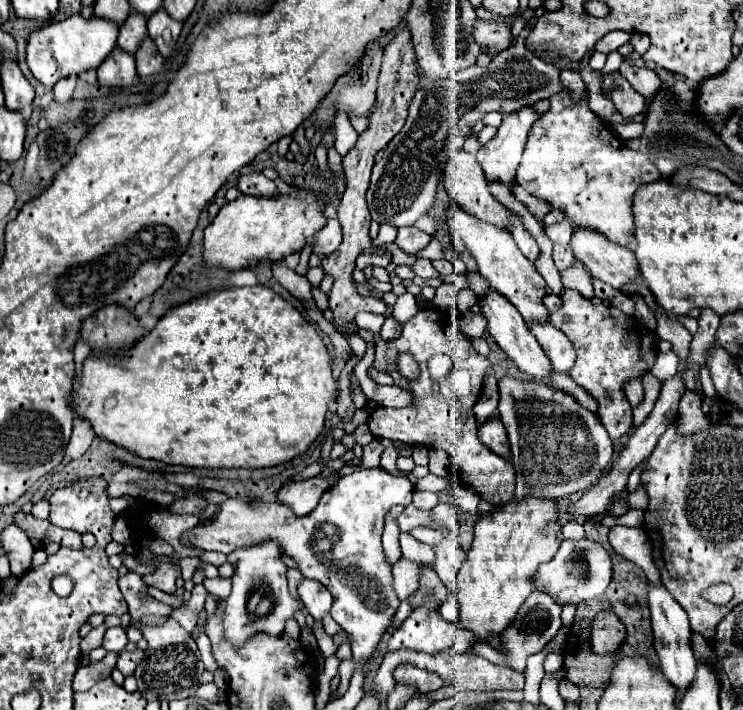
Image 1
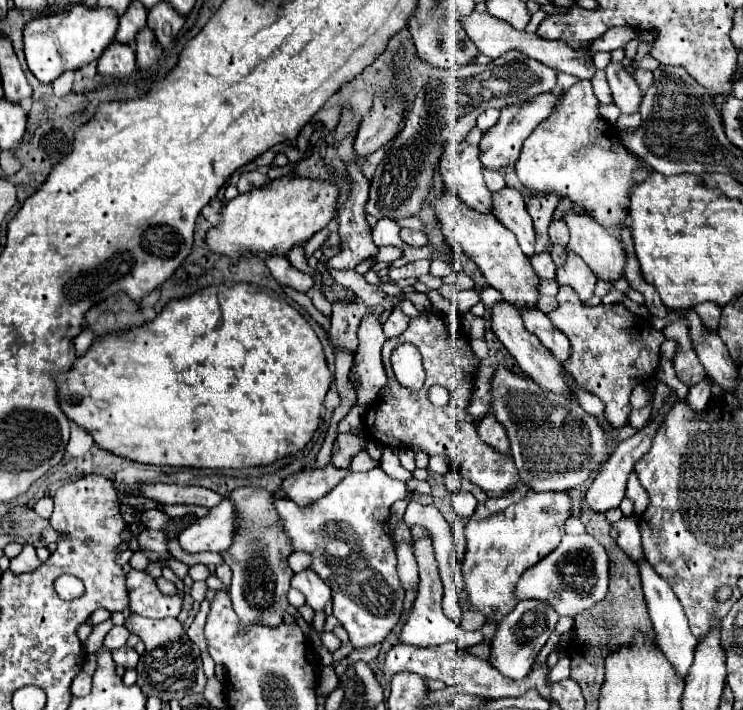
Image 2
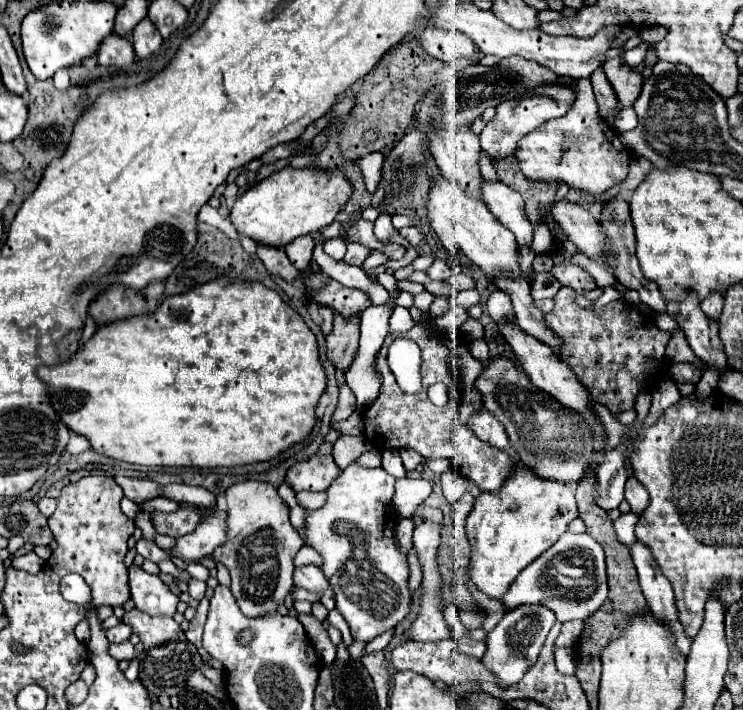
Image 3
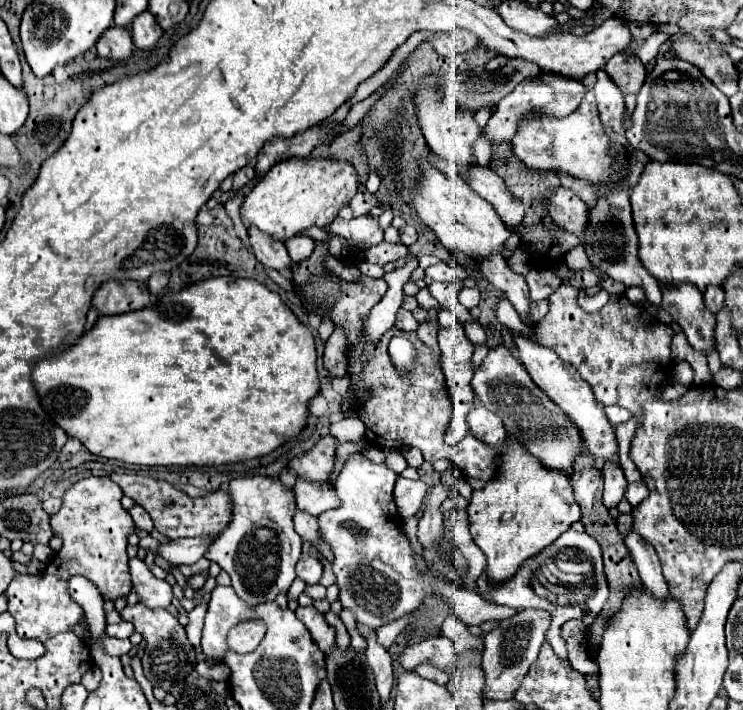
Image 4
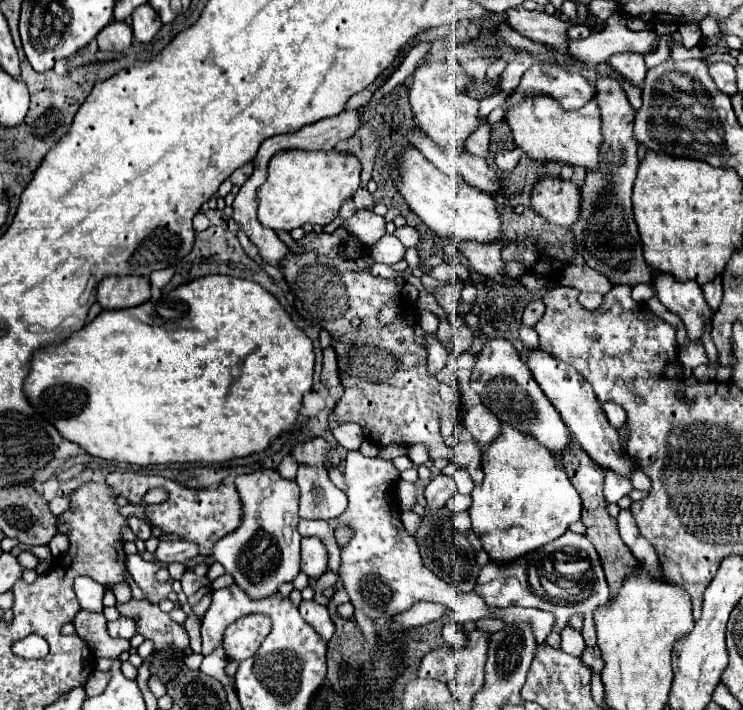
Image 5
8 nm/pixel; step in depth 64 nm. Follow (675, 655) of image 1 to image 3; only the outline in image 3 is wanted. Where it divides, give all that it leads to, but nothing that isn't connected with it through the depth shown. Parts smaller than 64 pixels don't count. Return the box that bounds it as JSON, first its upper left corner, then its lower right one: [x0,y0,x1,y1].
[630,542,692,658]

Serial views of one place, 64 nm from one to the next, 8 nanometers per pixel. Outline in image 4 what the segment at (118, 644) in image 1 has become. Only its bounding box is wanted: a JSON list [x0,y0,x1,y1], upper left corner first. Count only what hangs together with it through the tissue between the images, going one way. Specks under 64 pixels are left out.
[106,622,134,638]

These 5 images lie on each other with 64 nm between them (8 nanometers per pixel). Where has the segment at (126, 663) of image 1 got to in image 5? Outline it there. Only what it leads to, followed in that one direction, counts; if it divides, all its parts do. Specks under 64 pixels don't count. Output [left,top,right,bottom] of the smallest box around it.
[74,612,130,658]

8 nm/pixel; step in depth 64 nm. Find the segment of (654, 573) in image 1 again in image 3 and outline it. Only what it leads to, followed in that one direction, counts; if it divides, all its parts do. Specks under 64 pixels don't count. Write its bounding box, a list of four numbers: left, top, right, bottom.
[614,512,638,548]

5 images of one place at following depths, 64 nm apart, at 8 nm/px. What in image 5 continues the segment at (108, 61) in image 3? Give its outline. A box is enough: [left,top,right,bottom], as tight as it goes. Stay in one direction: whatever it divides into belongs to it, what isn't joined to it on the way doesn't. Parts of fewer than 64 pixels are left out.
[96,20,132,52]

